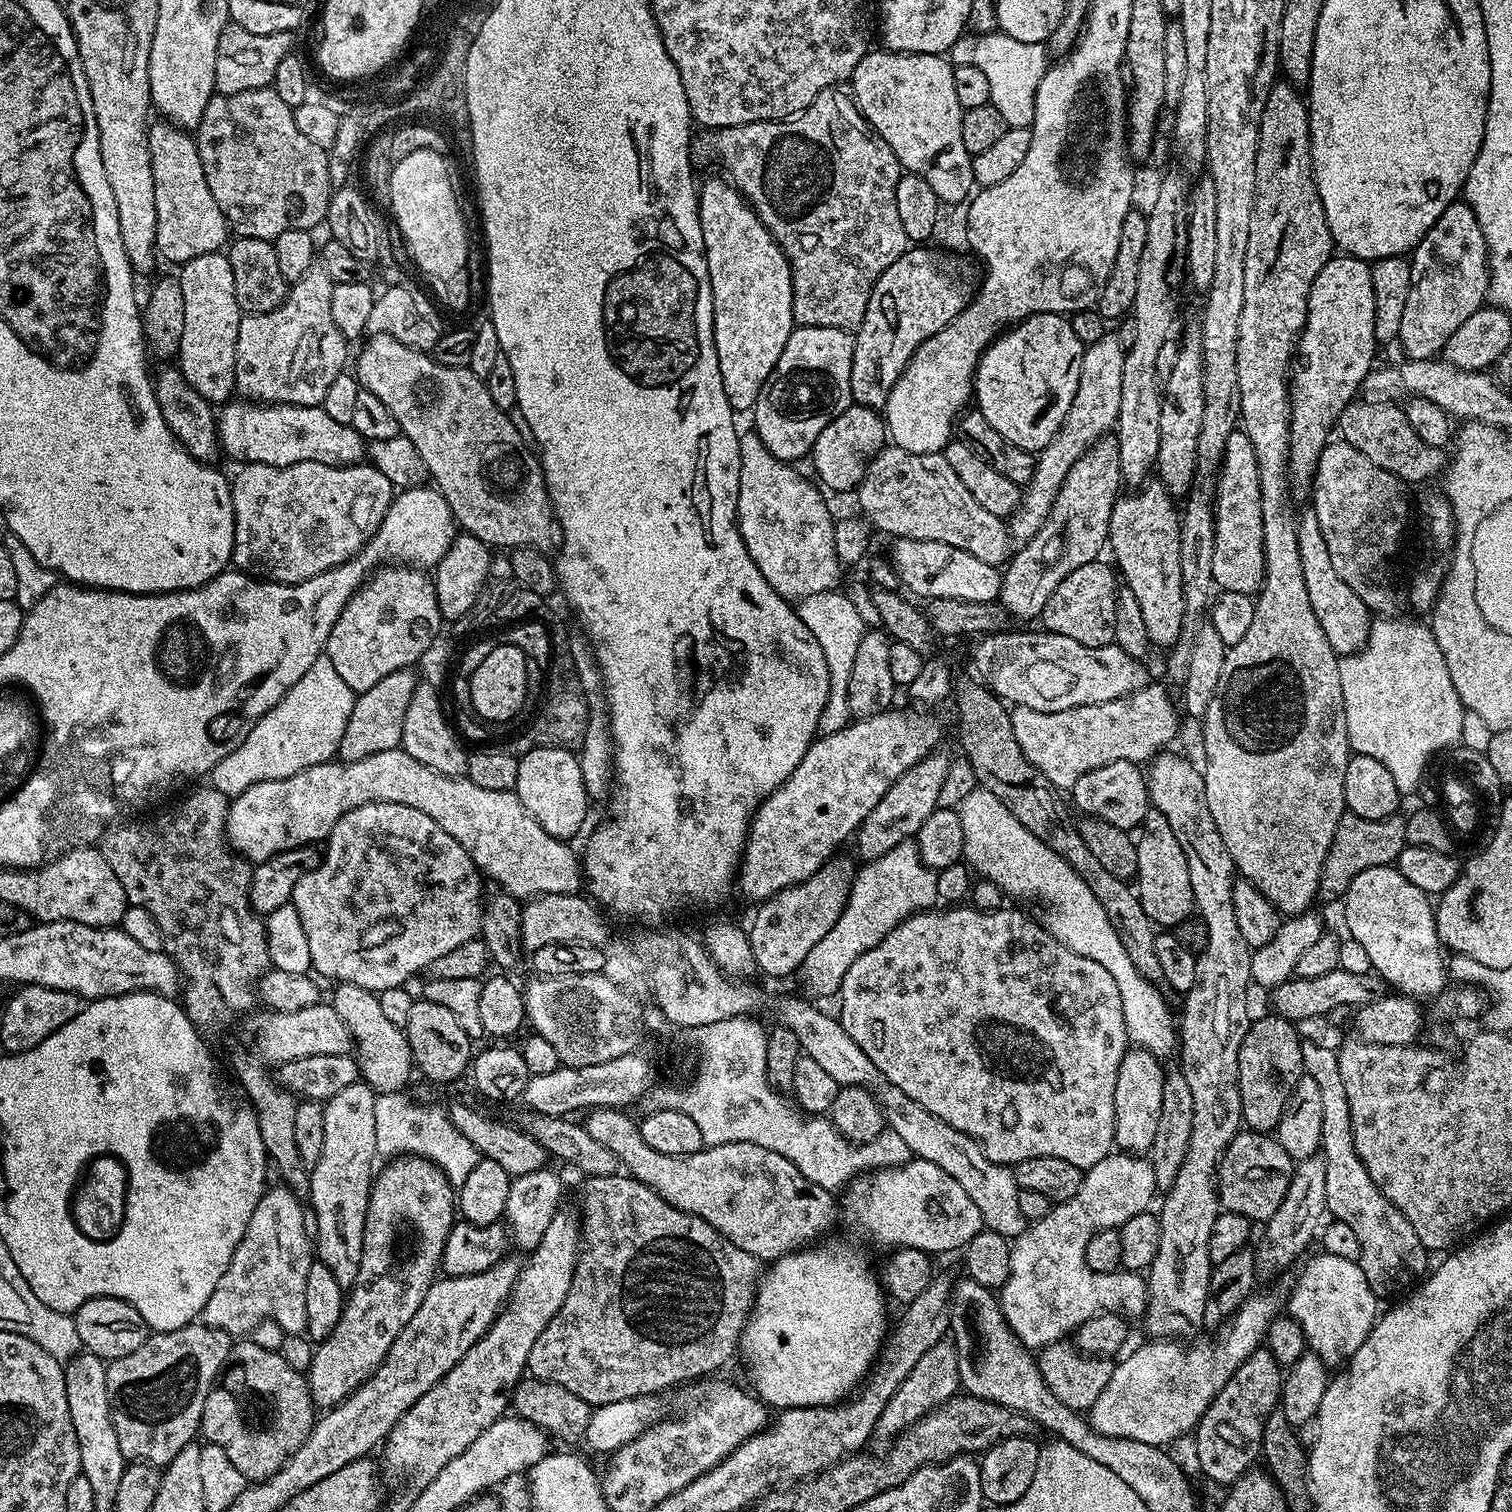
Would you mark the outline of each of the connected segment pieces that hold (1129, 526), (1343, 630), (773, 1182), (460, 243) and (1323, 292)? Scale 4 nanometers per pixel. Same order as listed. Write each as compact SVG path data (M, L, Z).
M1154 482L1133 496L1121 495L1110 514L1107 543L1116 555L1114 564L1123 583L1134 592L1138 607L1142 610L1142 619L1146 622L1151 643L1172 646L1177 643L1175 640L1179 638L1183 626L1186 626L1186 621L1180 564L1158 564L1158 558L1162 556L1158 554L1156 540L1156 498L1161 490L1162 494L1170 494L1162 483Z
M1311 506L1305 508L1304 513L1302 511L1299 513L1296 533L1298 534L1298 550L1302 558L1302 578L1306 582L1306 594L1310 598L1310 606L1322 626L1322 634L1326 634L1327 641L1330 642L1330 646L1333 647L1338 657L1348 658L1354 654L1352 652L1359 651L1368 638L1370 609L1367 604L1362 602L1362 598L1358 598L1358 594L1354 594L1354 590L1350 590L1350 586L1346 586L1346 582L1342 582L1342 578L1338 578L1338 573L1334 571L1334 566L1330 563L1330 550L1326 550L1326 538L1322 538L1322 526L1318 526L1316 510Z
M596 1106L591 1110L593 1112L582 1122L582 1129L586 1134L612 1152L622 1164L632 1171L629 1173L635 1179L653 1188L661 1198L676 1205L677 1208L702 1218L739 1248L751 1249L752 1243L760 1235L764 1236L775 1222L784 1198L798 1190L798 1184L796 1184L798 1173L794 1165L782 1155L763 1149L762 1146L751 1145L750 1142L734 1142L712 1147L705 1146L689 1156L671 1156L646 1146L640 1133L639 1123L635 1119L632 1121L627 1116L627 1111L616 1106Z
M430 148L414 150L412 154L407 154L406 156L408 160L402 158L404 164L401 164L398 160L395 161L391 165L392 173L388 172L386 176L388 179L387 194L390 201L390 209L392 208L393 214L396 215L396 224L400 227L401 234L404 235L404 244L408 247L408 252L412 255L412 260L416 263L417 270L424 275L424 280L432 287L433 294L448 308L464 308L468 304L468 299L472 296L472 280L468 277L468 228L464 225L463 214L460 213L460 200L456 197L456 188L451 184L452 176L448 173L448 164L446 162L448 160L444 154L435 153Z
M1347 254L1333 255L1322 266L1318 278L1314 278L1308 295L1308 320L1304 324L1299 355L1304 355L1304 369L1294 376L1294 403L1291 405L1290 436L1296 440L1329 439L1328 430L1333 429L1346 407L1353 401L1354 395L1361 389L1361 384L1370 373L1368 360L1376 356L1378 341L1374 334L1374 286L1369 261L1359 260Z

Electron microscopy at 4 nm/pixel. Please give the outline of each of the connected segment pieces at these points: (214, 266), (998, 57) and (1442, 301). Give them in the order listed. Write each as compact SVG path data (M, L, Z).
M223 251L205 252L202 256L195 256L190 266L182 275L182 298L184 299L184 329L178 345L180 360L178 367L183 373L193 393L204 400L220 400L227 390L228 384L235 385L236 375L236 347L238 346L238 326L242 315L238 306L238 298L234 294L234 274L230 270L230 262Z
M999 30L980 32L975 35L964 34L951 48L951 59L956 64L974 66L986 76L986 82L990 86L990 103L996 107L998 114L1002 114L1002 118L1008 123L1009 128L1029 127L1032 102L1036 99L1036 87L1038 82L1044 77L1044 69L1049 67L1050 64L1050 59L1048 60L1047 54L1044 53L1044 50L1046 50L1045 45L1035 44L1034 42L1018 42Z
M1457 202L1450 205L1444 212L1442 218L1438 218L1436 225L1425 234L1420 240L1420 243L1416 245L1414 251L1410 256L1410 263L1412 266L1412 285L1410 286L1410 295L1406 297L1406 310L1402 314L1402 326L1400 327L1400 335L1398 337L1398 344L1404 347L1404 352L1409 356L1410 359L1416 360L1415 362L1427 362L1432 359L1434 350L1442 350L1449 343L1448 340L1451 336L1455 337L1460 331L1460 327L1473 316L1479 308L1485 303L1484 300L1484 287L1487 286L1488 280L1484 277L1484 263L1489 263L1490 248L1486 243L1485 234L1480 228L1480 223L1476 217L1473 206L1467 202Z

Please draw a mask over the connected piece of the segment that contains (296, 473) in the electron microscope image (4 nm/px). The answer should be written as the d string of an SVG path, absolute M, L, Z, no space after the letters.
M298 462L285 468L244 464L236 480L234 476L231 481L236 518L232 564L247 576L300 586L329 568L339 568L351 560L380 528L394 499L393 482L373 466L360 467L335 468L322 462Z

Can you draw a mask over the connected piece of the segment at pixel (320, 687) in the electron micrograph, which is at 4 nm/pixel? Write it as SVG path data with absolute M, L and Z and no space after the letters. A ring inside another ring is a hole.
M321 654L314 662L314 666L310 666L310 670L306 670L306 674L302 674L302 678L298 678L298 682L294 682L294 686L290 686L288 692L279 697L267 711L260 714L260 717L255 717L256 725L254 720L251 727L243 733L239 743L233 747L232 752L226 754L226 758L222 758L222 762L218 762L218 766L212 768L211 787L221 792L225 798L235 798L260 782L288 780L310 766L328 764L331 756L335 757L340 751L342 734L346 730L346 722L350 718L352 707L356 705L356 697L357 693L352 692L350 686L342 682L342 678L338 678L338 672L334 670L334 664L330 662L328 655Z

